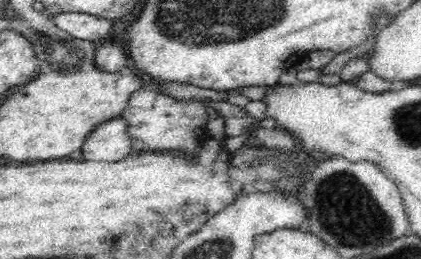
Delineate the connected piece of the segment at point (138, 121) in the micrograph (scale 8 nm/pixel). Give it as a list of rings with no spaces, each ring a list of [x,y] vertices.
[[[148,79],[147,88],[134,91],[121,116],[129,124],[129,135],[132,150],[180,150],[186,154],[196,154],[198,140],[194,138],[194,130],[207,124],[211,116],[202,101],[180,101],[166,97],[156,91],[160,82]]]

